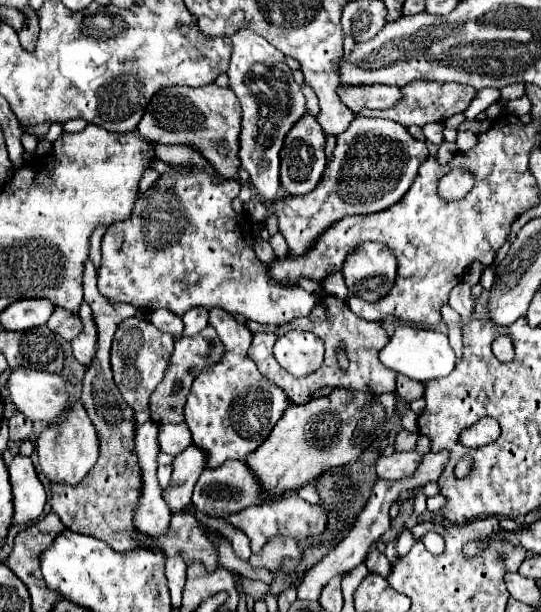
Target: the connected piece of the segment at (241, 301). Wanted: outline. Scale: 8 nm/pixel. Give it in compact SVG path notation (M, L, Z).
M192 167L192 173L190 175L180 175L180 173L168 173L168 175L162 175L162 179L158 183L154 183L146 193L142 193L138 199L136 199L136 205L134 205L134 211L132 211L132 217L128 221L122 221L122 223L116 223L112 225L104 237L102 237L102 263L100 263L100 269L98 269L98 291L112 303L128 303L133 305L137 309L148 309L148 311L156 311L156 309L168 309L176 315L184 315L190 307L208 307L208 309L214 309L214 307L222 307L226 309L228 313L240 313L244 315L246 319L252 319L252 321L258 321L258 323L272 323L272 325L284 325L292 319L298 319L298 317L306 317L314 305L318 303L318 297L314 293L306 293L302 287L284 287L280 283L274 283L270 277L268 277L268 269L264 263L260 263L254 255L254 249L252 249L252 227L248 223L248 219L244 215L238 215L234 213L232 209L232 199L236 199L240 193L240 183L234 181L234 179L224 179L224 181L214 181L210 179L204 171Z

